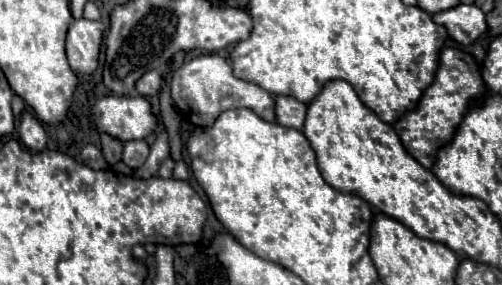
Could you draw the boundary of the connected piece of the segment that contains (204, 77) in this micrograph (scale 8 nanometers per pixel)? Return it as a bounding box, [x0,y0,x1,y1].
[172,53,276,125]

